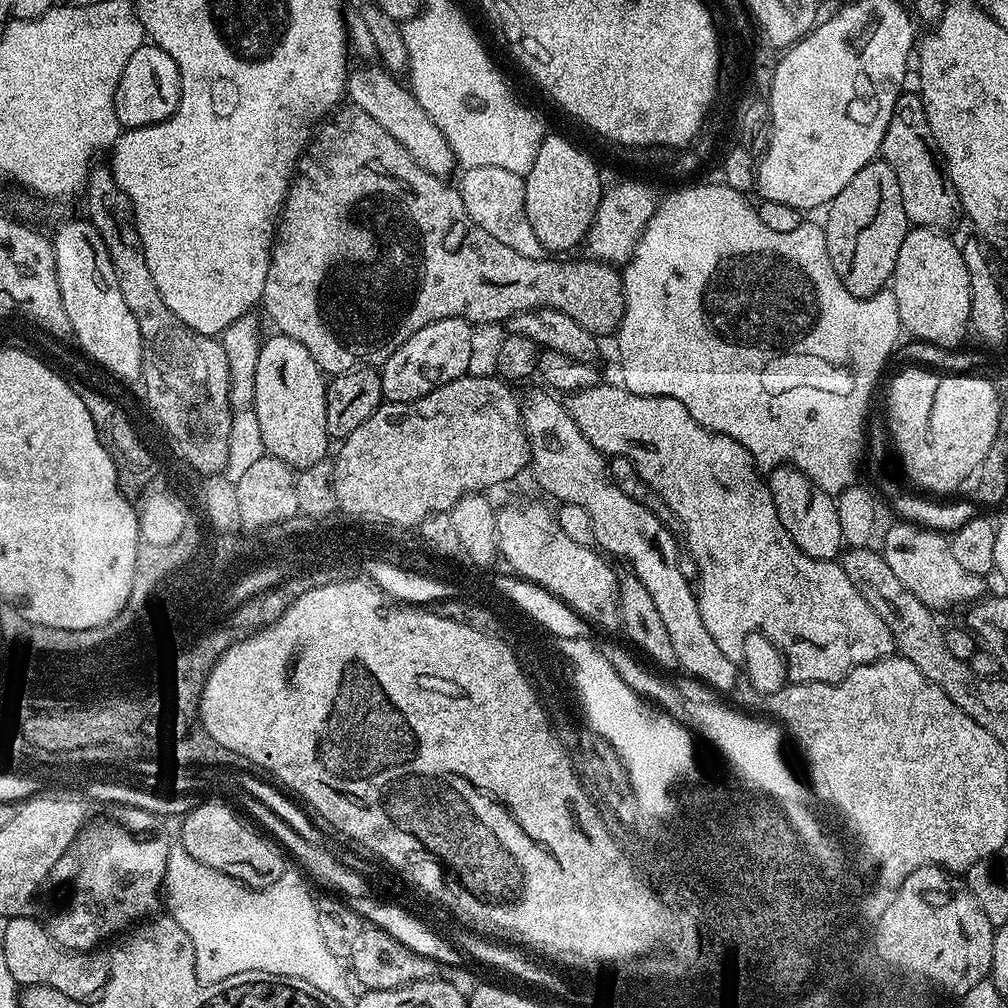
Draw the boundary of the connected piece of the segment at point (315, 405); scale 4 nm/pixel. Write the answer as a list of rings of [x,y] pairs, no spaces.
[[[272,334],[260,345],[258,354],[258,366],[254,370],[254,394],[252,395],[251,407],[258,414],[258,426],[262,426],[262,442],[264,451],[269,456],[286,462],[295,469],[309,468],[319,460],[329,455],[328,444],[330,437],[326,426],[326,387],[325,373],[310,358],[310,350],[302,346],[302,342],[294,342],[294,338]]]

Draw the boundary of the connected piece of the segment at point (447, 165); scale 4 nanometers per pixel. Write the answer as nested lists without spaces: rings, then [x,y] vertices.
[[[358,62],[349,69],[345,95],[355,107],[370,114],[383,129],[390,133],[418,162],[420,168],[435,176],[447,177],[450,175],[448,173],[455,170],[456,163],[445,135],[438,126],[435,126],[433,120],[417,102],[416,96],[397,80],[399,79],[381,65]]]

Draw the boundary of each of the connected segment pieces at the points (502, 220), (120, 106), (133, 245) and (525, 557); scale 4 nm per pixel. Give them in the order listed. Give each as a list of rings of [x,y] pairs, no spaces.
[[[478,166],[477,168],[463,169],[458,191],[464,210],[468,216],[486,230],[486,234],[498,238],[510,250],[518,250],[525,261],[536,262],[540,255],[545,255],[546,250],[542,242],[538,242],[538,234],[530,226],[530,220],[526,218],[526,190],[524,189],[524,177],[514,174],[514,170],[502,170],[498,166]]]
[[[151,42],[134,50],[130,62],[126,62],[126,70],[122,70],[122,78],[114,94],[114,110],[118,114],[118,122],[125,129],[130,129],[145,128],[169,120],[176,113],[179,101],[180,75],[174,58],[170,58],[166,50]]]
[[[93,167],[88,173],[88,182],[83,189],[84,204],[88,207],[87,219],[102,234],[102,242],[110,254],[110,262],[114,266],[114,278],[118,278],[118,290],[122,290],[122,298],[126,298],[126,306],[138,318],[140,335],[144,338],[145,371],[148,381],[148,395],[151,397],[152,408],[157,416],[168,427],[168,433],[174,438],[179,453],[183,453],[197,468],[209,468],[222,472],[228,453],[227,434],[228,411],[232,395],[232,379],[230,378],[230,362],[226,358],[226,350],[219,339],[198,334],[162,302],[162,294],[158,294],[158,286],[154,286],[154,277],[150,274],[150,266],[146,266],[144,250],[140,246],[140,235],[136,222],[132,219],[132,203],[130,198],[118,186],[111,167]]]
[[[508,504],[504,509],[500,508],[496,513],[496,525],[498,526],[498,542],[500,544],[499,555],[513,568],[517,577],[523,578],[540,588],[544,588],[550,595],[564,601],[589,625],[597,624],[600,628],[621,627],[620,621],[620,583],[616,578],[616,572],[607,564],[605,557],[596,548],[578,546],[578,542],[566,538],[562,534],[562,526],[558,526],[555,515],[547,512],[540,504]]]

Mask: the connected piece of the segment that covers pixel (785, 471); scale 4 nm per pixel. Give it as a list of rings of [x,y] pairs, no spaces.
[[[781,466],[767,473],[766,483],[778,510],[778,522],[786,526],[786,534],[807,556],[815,560],[836,560],[845,547],[835,497],[816,487],[812,480],[797,468]]]

